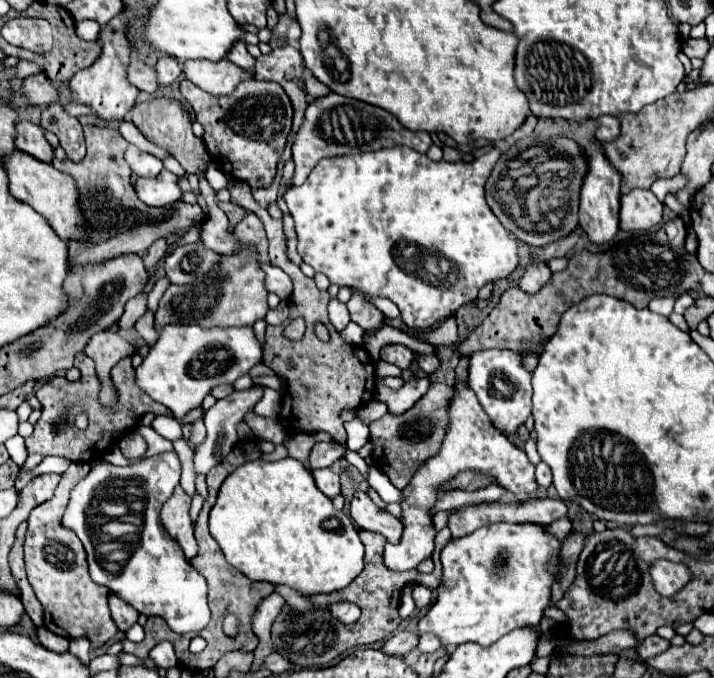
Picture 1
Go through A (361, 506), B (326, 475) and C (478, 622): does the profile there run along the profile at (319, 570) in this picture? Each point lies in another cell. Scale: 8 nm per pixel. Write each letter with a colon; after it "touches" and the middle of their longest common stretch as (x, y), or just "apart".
A: touches (353, 522)
B: touches (318, 488)
C: apart

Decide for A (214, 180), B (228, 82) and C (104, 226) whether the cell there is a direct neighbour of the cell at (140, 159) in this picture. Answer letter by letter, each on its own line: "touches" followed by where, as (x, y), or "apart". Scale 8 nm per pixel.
A: apart
B: apart
C: touches (125, 161)

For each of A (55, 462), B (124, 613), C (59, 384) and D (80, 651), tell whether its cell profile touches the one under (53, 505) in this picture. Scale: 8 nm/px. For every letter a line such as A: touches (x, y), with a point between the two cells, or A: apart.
A: touches (65, 469)
B: touches (110, 611)
C: touches (80, 462)
D: touches (85, 638)

